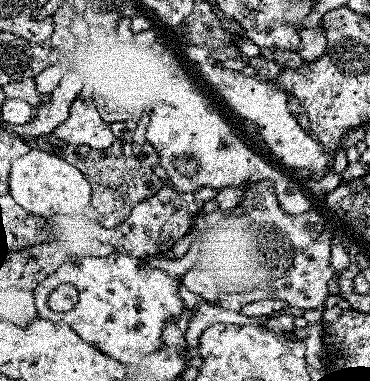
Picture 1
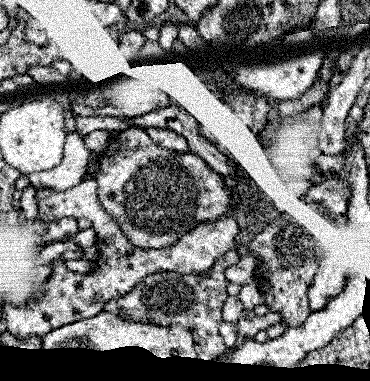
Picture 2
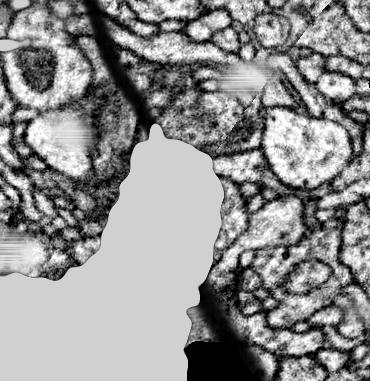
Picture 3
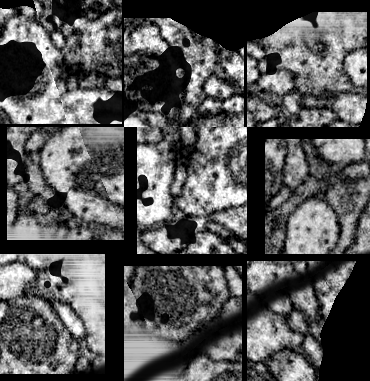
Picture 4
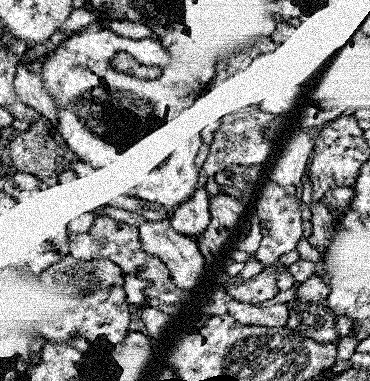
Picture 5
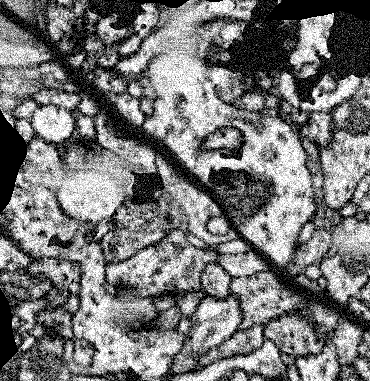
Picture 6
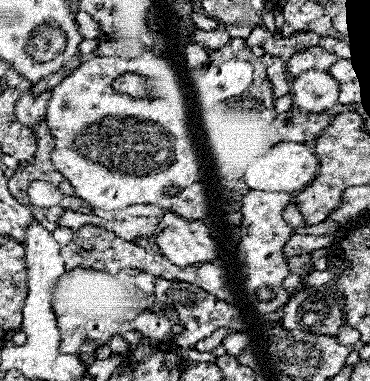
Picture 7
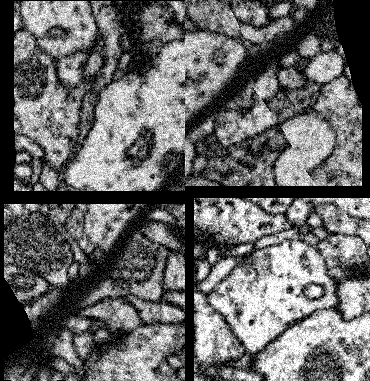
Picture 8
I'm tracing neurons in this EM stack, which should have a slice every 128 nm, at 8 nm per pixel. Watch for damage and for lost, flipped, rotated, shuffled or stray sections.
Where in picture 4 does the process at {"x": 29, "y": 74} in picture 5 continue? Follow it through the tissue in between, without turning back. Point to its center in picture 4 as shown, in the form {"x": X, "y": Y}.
{"x": 35, "y": 180}

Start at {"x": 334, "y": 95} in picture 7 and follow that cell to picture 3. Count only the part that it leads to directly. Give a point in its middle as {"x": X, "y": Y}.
{"x": 340, "y": 88}

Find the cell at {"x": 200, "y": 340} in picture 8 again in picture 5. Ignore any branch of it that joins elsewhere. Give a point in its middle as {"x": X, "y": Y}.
{"x": 183, "y": 258}

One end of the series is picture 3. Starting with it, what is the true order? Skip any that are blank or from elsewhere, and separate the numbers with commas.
3, 2, 4, 5, 7, 6, 8, 1

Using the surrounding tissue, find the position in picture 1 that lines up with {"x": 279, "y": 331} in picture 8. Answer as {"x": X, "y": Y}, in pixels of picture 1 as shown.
{"x": 108, "y": 338}

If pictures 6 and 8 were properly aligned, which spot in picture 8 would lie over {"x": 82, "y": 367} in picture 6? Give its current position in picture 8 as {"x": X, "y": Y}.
{"x": 310, "y": 307}

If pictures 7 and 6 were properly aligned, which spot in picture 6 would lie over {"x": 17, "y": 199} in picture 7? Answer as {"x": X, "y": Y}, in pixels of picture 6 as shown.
{"x": 341, "y": 250}

